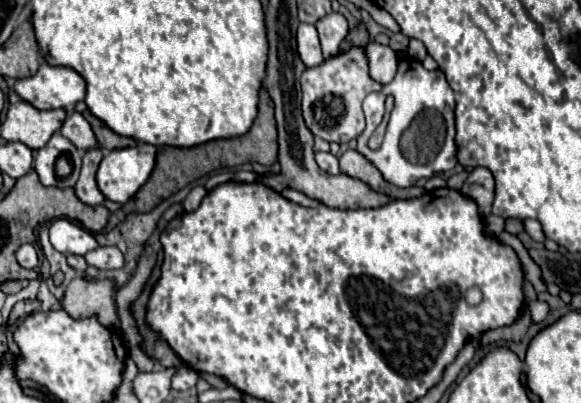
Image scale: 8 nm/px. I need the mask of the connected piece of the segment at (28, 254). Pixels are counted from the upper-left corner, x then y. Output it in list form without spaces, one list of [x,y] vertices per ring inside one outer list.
[[[24,244],[18,252],[16,252],[16,258],[18,258],[18,262],[20,262],[20,266],[22,268],[36,268],[38,266],[38,250],[36,250],[36,246],[32,246],[32,244]]]

